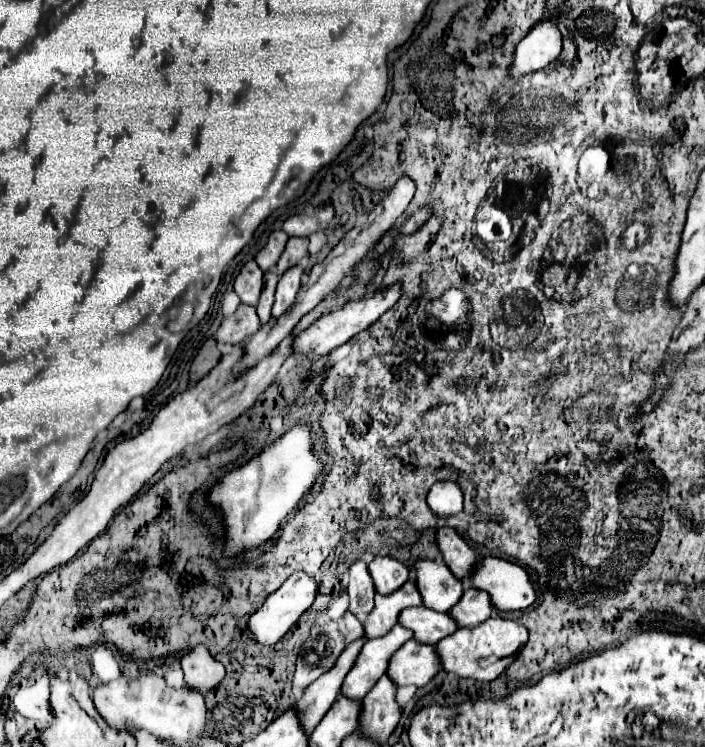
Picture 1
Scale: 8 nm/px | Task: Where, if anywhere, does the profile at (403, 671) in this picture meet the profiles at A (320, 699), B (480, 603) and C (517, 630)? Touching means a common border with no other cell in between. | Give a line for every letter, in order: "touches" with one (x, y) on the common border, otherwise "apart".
A: apart
B: apart
C: touches (438, 657)

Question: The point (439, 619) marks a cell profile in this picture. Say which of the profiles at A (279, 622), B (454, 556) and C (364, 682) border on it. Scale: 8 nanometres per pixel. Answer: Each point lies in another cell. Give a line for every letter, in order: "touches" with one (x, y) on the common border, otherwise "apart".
A: apart
B: apart
C: touches (407, 628)

